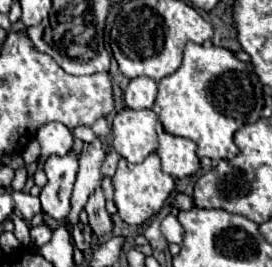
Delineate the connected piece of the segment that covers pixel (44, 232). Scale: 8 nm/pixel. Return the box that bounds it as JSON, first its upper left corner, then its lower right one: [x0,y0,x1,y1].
[31,222,53,246]

